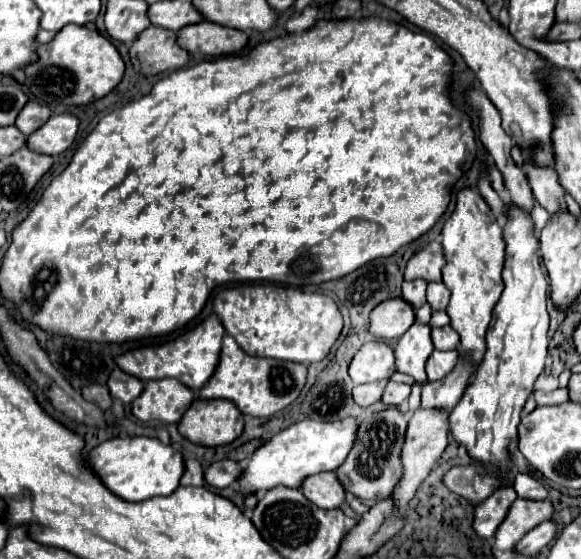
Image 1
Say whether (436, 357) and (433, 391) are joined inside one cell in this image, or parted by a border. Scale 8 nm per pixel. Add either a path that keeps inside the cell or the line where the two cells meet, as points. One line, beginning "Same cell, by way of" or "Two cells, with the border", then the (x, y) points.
Two cells, with the border (427, 381), (435, 382), (436, 380), (444, 379), (444, 376), (447, 376), (457, 366), (458, 354), (460, 352)

